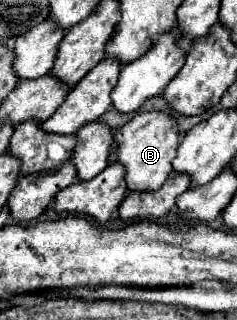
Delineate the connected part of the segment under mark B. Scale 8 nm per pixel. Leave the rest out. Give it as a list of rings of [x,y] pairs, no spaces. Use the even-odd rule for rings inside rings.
[[[138,112],[128,124],[116,130],[116,156],[114,160],[126,168],[128,190],[156,190],[172,172],[172,160],[180,144],[180,132],[176,120],[166,112]]]

